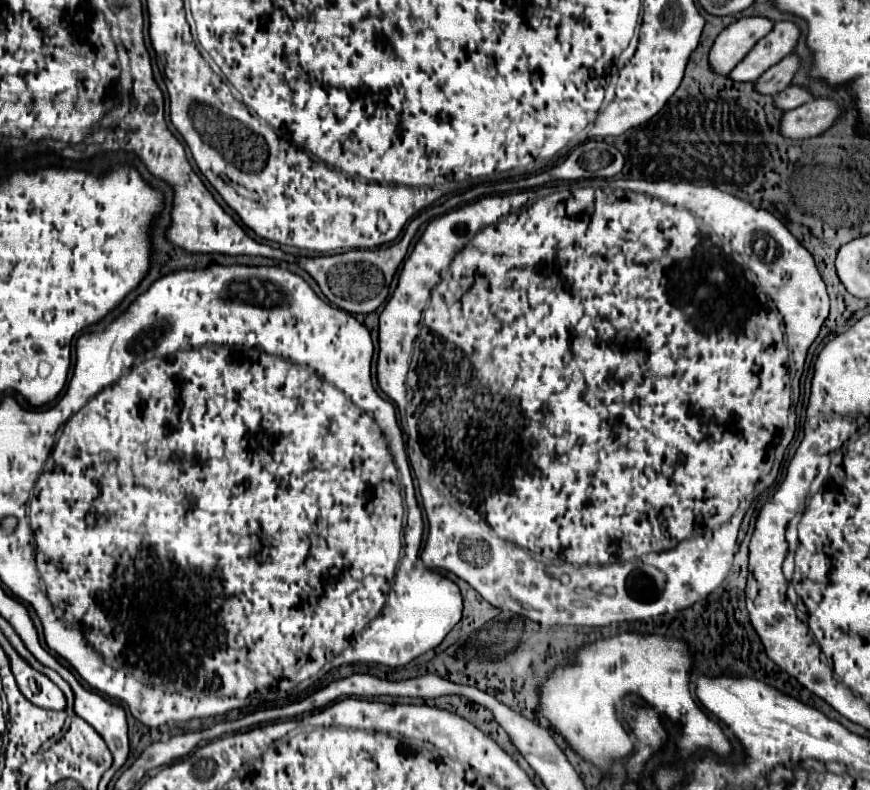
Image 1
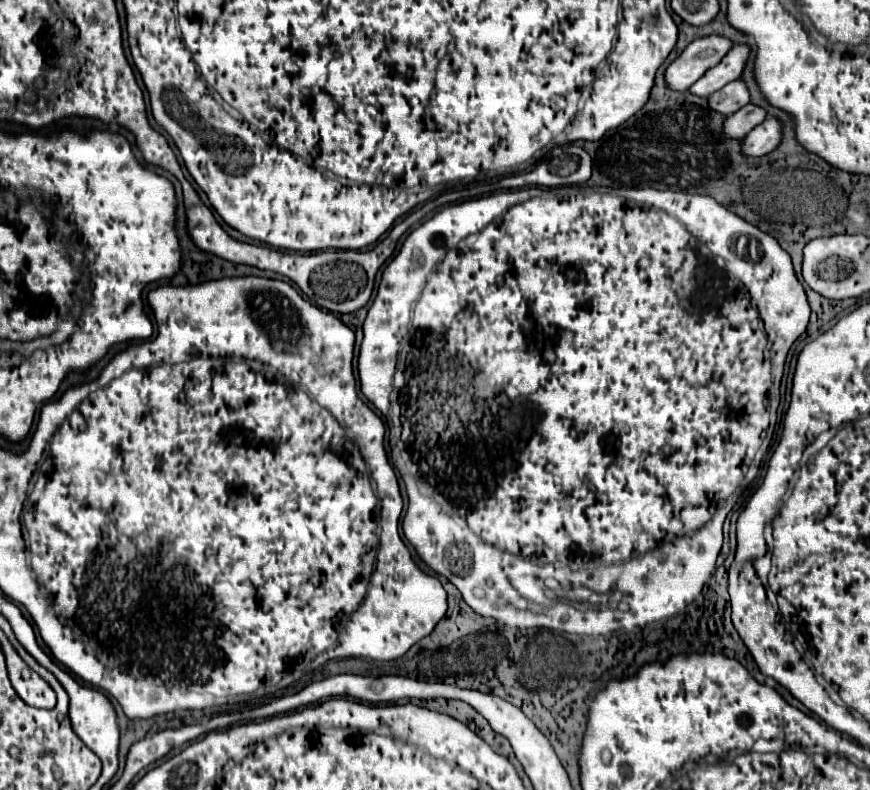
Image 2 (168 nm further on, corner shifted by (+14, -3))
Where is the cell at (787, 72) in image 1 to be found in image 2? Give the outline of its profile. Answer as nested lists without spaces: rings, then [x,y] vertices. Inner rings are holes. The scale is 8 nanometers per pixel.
[[[734,80],[734,82],[726,84],[722,90],[714,92],[708,98],[708,102],[710,102],[710,108],[714,108],[722,114],[734,114],[750,102],[750,92],[748,92],[748,86],[744,80]]]

